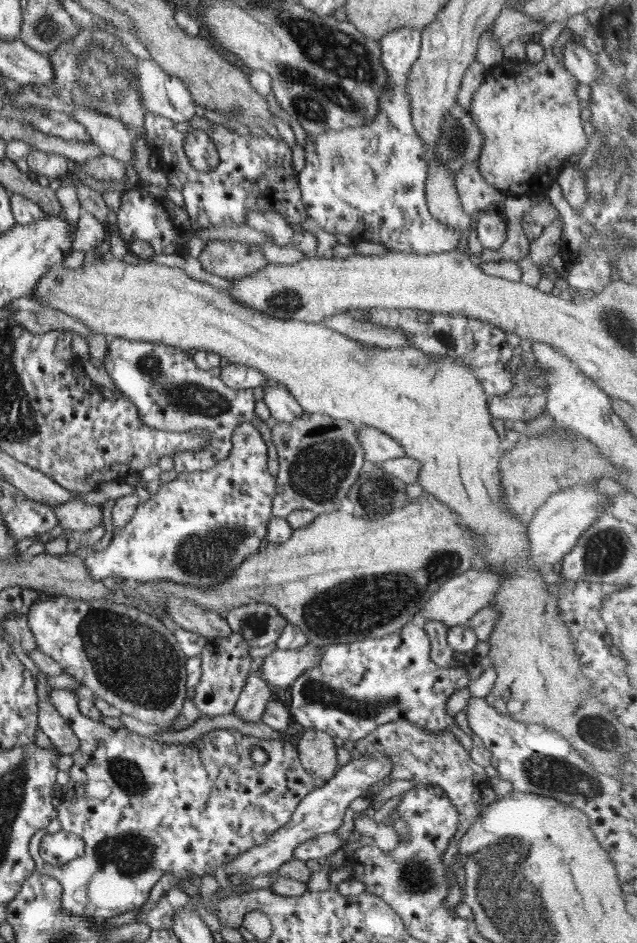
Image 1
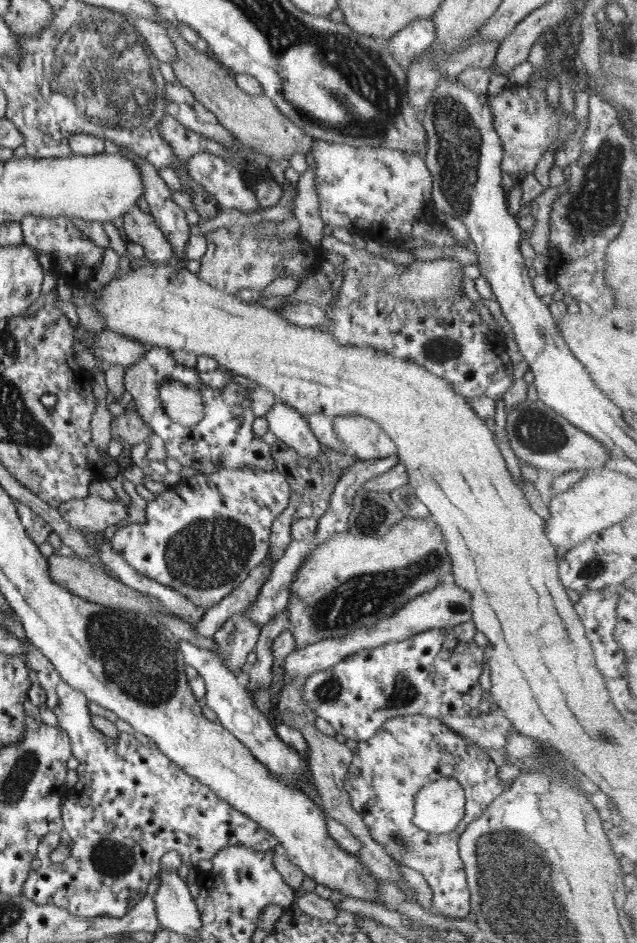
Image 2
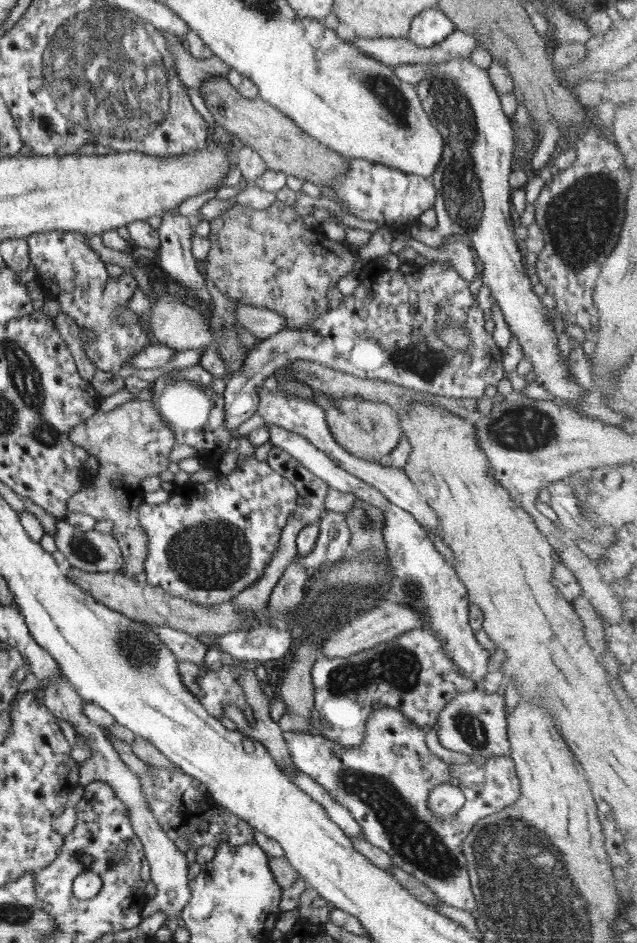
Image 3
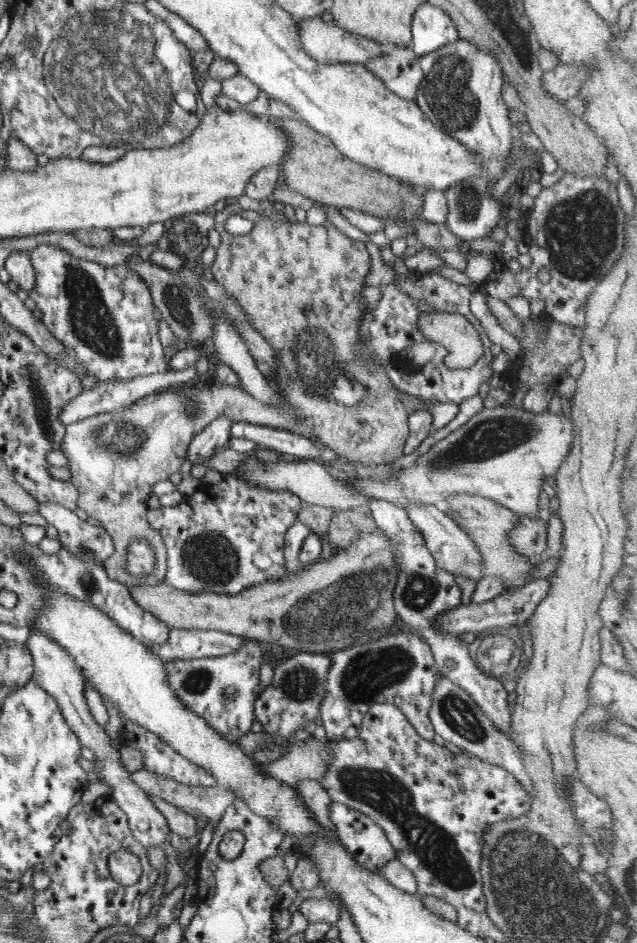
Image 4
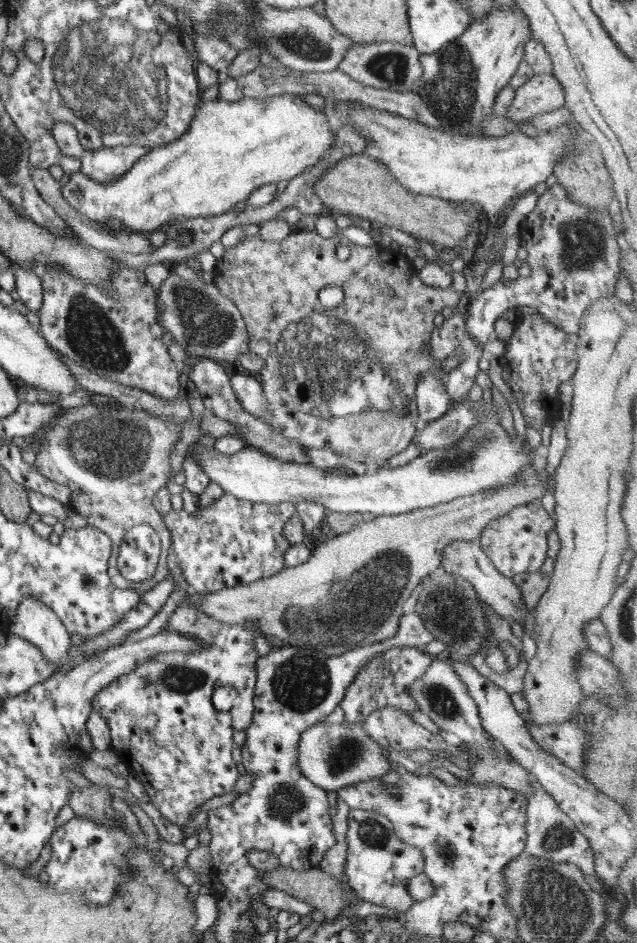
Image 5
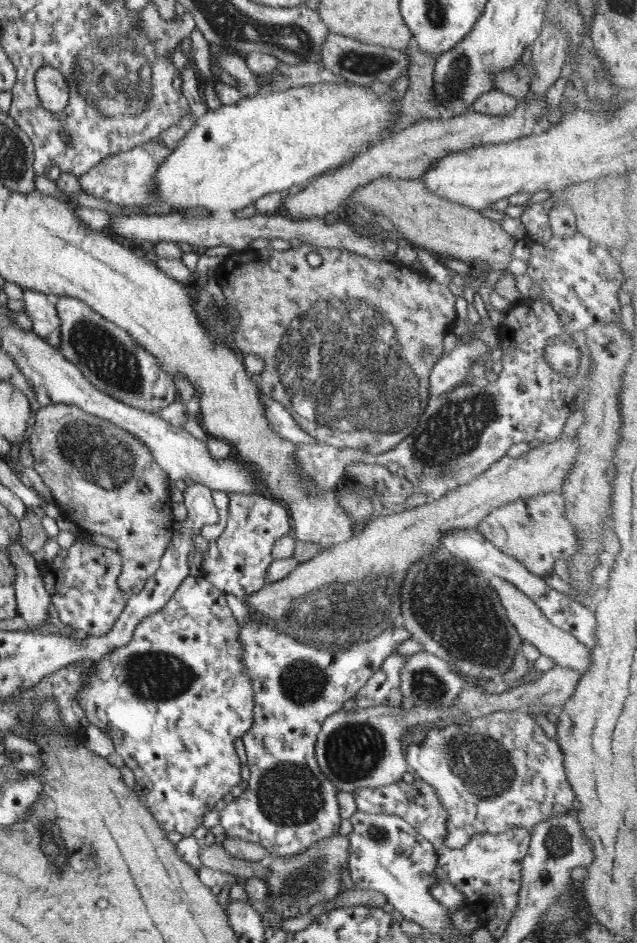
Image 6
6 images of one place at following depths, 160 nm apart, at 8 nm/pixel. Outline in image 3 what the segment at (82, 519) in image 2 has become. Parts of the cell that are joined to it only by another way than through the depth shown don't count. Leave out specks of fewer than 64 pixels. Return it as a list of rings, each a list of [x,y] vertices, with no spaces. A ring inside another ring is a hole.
[[[134,398],[119,404],[111,411],[97,410],[93,416],[74,426],[68,439],[86,450],[97,460],[98,469],[92,487],[83,487],[66,502],[66,512],[87,514],[95,521],[111,520],[113,538],[117,541],[123,567],[119,573],[125,577],[143,575],[147,537],[138,521],[138,506],[143,503],[139,482],[145,476],[157,475],[171,468],[167,457],[176,444],[174,431],[160,418],[151,401]]]

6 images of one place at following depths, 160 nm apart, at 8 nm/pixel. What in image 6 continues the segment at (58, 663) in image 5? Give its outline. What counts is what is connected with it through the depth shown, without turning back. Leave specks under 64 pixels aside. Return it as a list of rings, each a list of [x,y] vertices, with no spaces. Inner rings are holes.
[[[18,540],[8,546],[9,564],[13,566],[13,594],[16,613],[27,627],[41,627],[48,622],[47,607],[50,597],[45,591],[41,572],[30,553]]]

